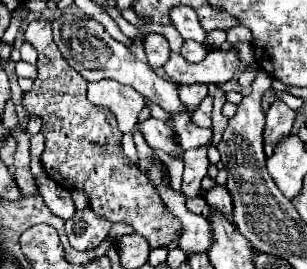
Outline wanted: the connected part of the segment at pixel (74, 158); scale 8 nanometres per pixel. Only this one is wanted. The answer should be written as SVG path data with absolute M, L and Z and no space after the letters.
M38 19L28 23L24 39L38 51L38 77L22 105L28 113L42 119L42 133L46 137L42 165L48 177L66 189L84 191L90 197L90 207L96 215L110 223L130 225L148 241L150 249L168 247L172 241L178 241L182 231L180 221L164 207L164 201L156 195L156 187L152 187L148 175L124 155L116 117L108 109L88 103L88 81L80 79L80 75L64 63L64 57L52 39L50 21Z

